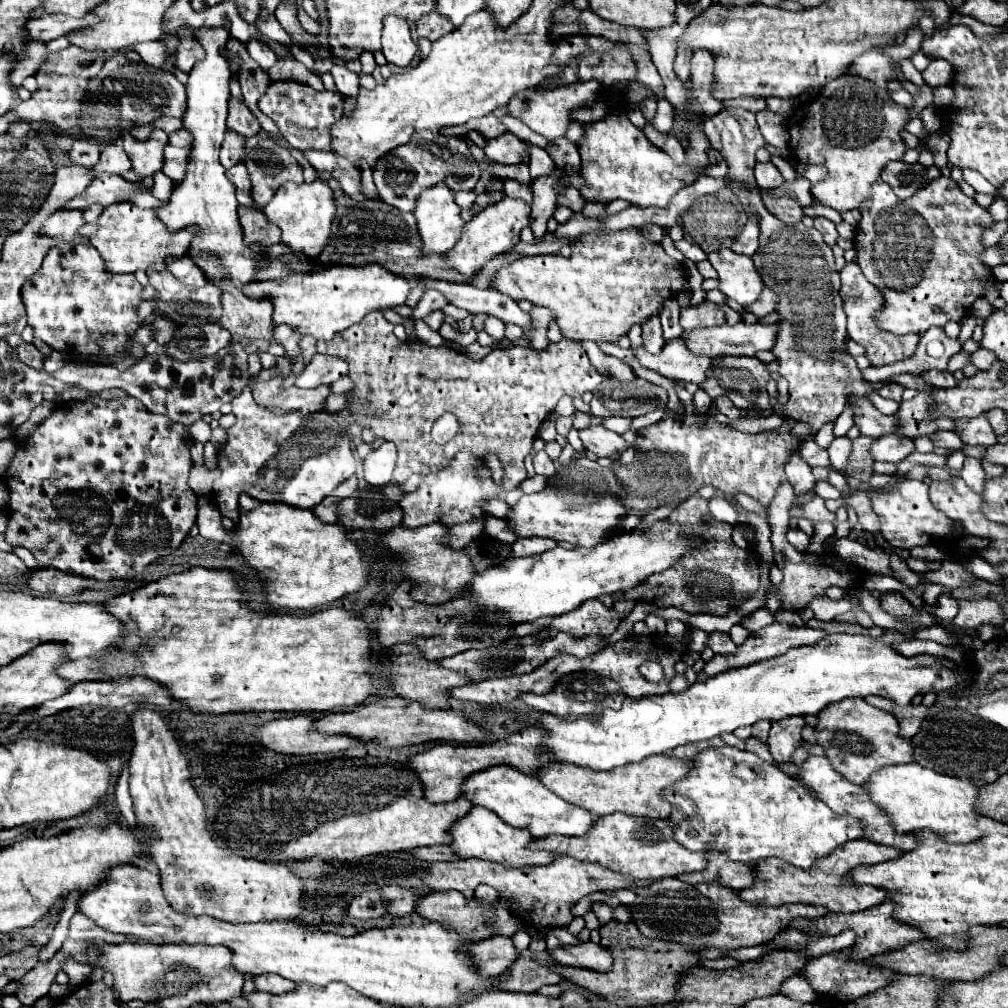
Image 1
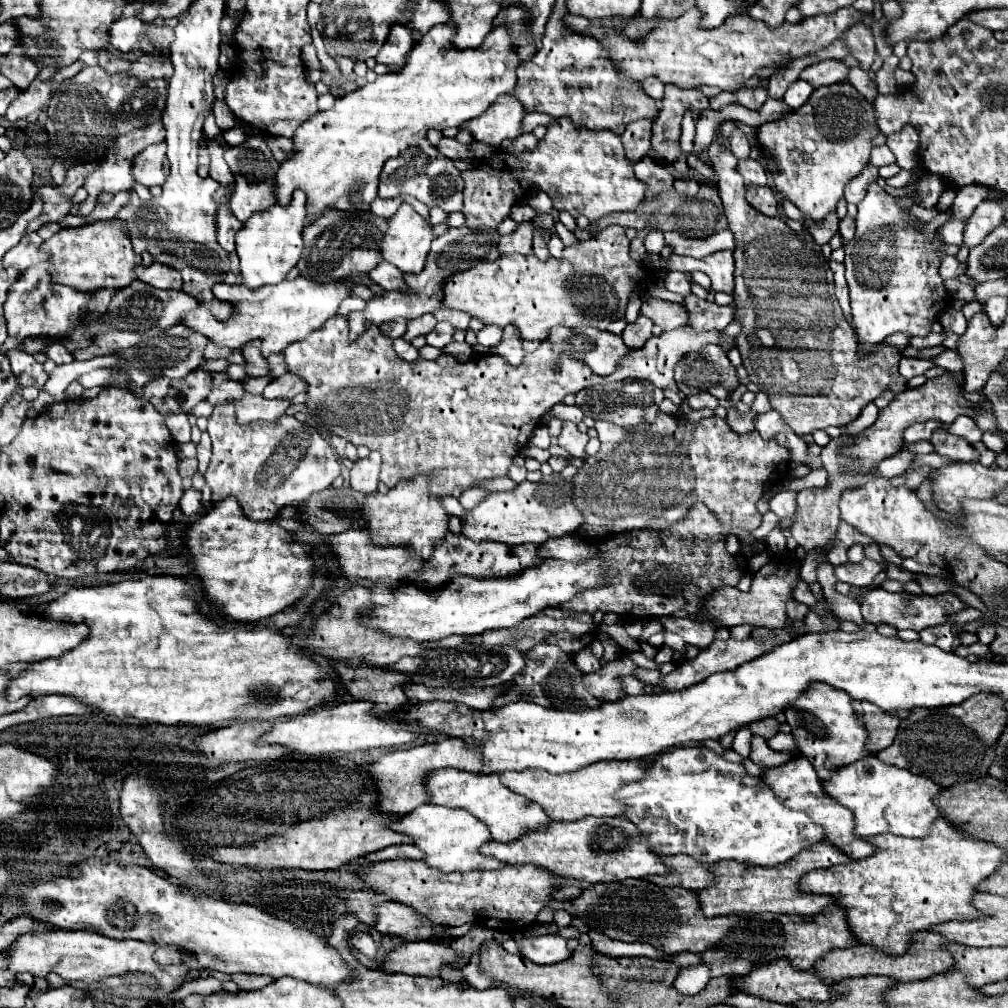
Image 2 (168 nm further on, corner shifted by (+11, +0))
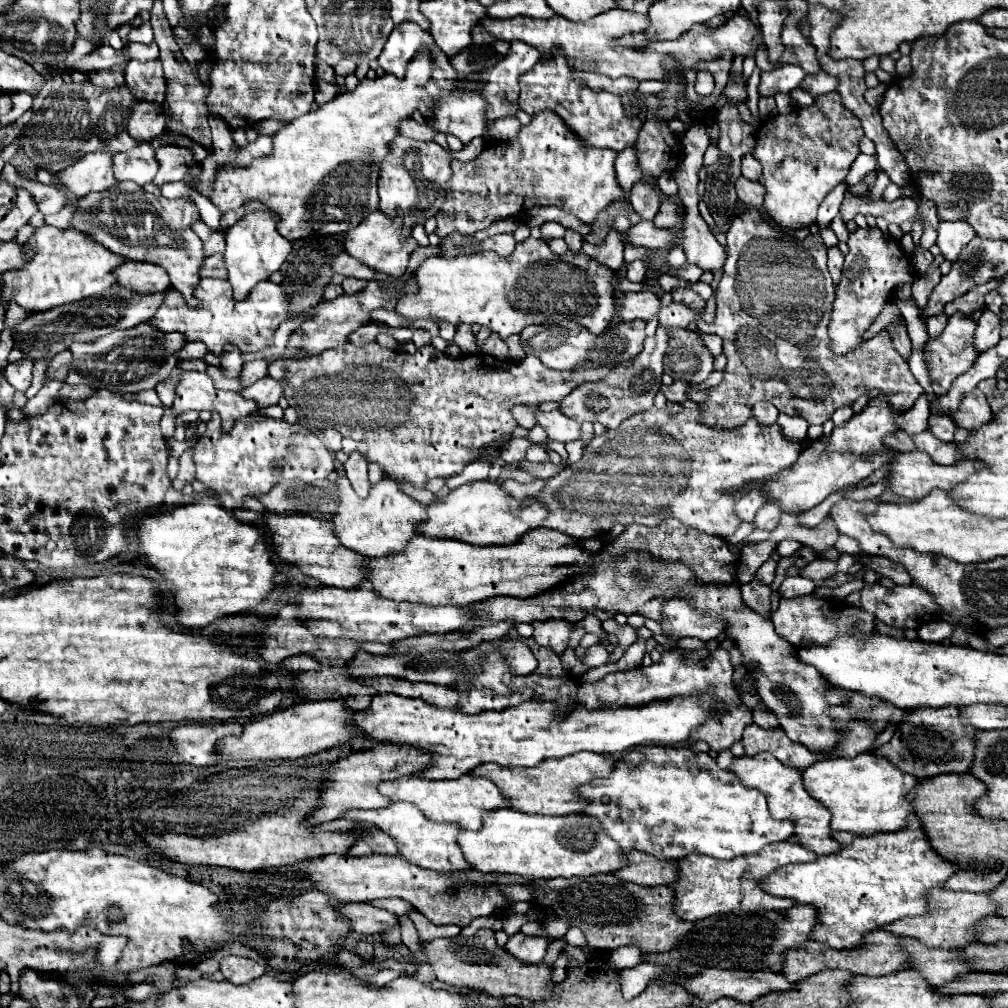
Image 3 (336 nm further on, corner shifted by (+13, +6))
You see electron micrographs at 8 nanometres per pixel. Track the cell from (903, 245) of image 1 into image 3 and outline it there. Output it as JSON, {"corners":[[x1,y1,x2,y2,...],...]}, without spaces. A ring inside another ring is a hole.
{"corners":[[858,228,856,232,850,232,848,248,850,252,846,254,842,280,836,286,832,324,828,326,830,348,836,354,848,354,858,348,868,328,882,312,882,306,892,300,894,290,916,280,914,258,906,250,902,250,898,240,884,236,880,228]]}

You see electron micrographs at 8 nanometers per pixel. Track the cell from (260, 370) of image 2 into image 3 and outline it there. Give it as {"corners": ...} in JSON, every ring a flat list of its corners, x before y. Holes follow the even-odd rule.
{"corners":[[230,344,220,356,220,366,222,366,226,376,240,376,242,374,242,364,244,364,242,352,234,344]]}

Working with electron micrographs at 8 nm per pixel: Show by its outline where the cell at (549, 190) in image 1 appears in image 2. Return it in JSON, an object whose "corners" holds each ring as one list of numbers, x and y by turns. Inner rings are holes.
{"corners":[[522,222,516,232,500,236,498,250,500,254,530,254,532,252,532,222]]}

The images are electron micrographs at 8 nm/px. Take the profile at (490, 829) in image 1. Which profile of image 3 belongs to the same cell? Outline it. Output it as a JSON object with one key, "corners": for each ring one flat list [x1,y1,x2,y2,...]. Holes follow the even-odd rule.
{"corners":[[394,802,388,808,380,808,380,810,348,812,344,818,354,820,354,822,370,822,378,830,390,834,398,842,398,854,420,868,428,868,428,870,436,870,436,872,456,872,456,870,472,868,466,862,466,858,462,856,462,850,456,842,462,826,450,824,450,822,434,822,428,816,424,816,416,804]]}

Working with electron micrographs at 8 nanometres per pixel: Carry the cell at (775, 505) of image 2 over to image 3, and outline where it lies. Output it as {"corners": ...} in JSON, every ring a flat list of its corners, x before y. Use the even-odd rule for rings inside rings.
{"corners":[[770,500,770,502,766,502,764,508,758,510,754,524,756,524,756,528,762,528,762,530,774,530,780,522,780,516,782,516,780,504,776,500]]}

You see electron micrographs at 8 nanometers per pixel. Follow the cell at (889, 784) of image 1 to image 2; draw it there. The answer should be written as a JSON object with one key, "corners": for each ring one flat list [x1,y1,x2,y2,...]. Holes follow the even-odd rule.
{"corners":[[866,756,854,762,854,766,842,766,842,770,836,770,830,780,822,782,822,788,826,788,828,796,838,804,852,810,854,834,862,838,884,832,922,838,930,832,932,822,940,816,932,798,940,794,942,786,938,786,930,778,888,766,876,756]]}

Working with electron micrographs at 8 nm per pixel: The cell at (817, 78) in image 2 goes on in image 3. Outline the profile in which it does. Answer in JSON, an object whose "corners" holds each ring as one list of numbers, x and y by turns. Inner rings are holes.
{"corners":[[784,64,778,70,762,72,760,94,774,96,776,92,790,92,792,88,798,88,802,84,804,76,806,76,806,72,798,64]]}

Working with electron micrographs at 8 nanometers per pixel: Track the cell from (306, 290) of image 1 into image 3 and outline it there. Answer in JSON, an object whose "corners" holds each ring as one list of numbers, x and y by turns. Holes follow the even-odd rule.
{"corners":[[202,278,196,286,196,298,202,304,198,308,188,308,184,296,176,290,170,290,150,324,170,332,182,332,186,334,188,342,200,340,214,354,222,354,228,344,236,344,242,352,258,352,272,346,274,332,288,318,290,306,290,296,284,294,282,284,270,280,256,284,256,288,252,288,246,300,236,300,232,294,232,284,228,284,228,280]]}

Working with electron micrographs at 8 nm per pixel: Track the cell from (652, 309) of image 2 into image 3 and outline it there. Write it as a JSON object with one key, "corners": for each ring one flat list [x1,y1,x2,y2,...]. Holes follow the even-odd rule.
{"corners":[[626,292,626,298,620,310,620,320,626,322,626,320,640,318,648,322,660,314,660,308,662,308,662,302,654,292]]}

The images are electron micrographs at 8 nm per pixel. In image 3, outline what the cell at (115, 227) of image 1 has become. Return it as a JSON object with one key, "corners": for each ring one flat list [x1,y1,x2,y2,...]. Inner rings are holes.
{"corners":[[42,226,36,230,28,242,26,250,34,248,36,254,26,262,22,270,12,270,4,274,4,300,14,298,22,308,32,312,42,312,54,306,70,304,82,298,90,298,96,294,104,294,116,284,116,268,126,262,124,256,110,252,102,244,98,244,92,236,78,232,74,228,54,228]]}

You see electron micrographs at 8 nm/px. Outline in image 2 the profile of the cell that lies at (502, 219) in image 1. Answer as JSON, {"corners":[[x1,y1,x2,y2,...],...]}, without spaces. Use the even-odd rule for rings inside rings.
{"corners":[[466,226,462,228,450,228,446,234,442,234,440,238,436,238,432,242,432,254,428,254,428,260,426,260,426,266,424,270,418,274,418,276,412,276,412,274,404,274,404,282,406,282,406,290,390,290,390,292,384,292,382,296,376,296,372,298,364,310,360,312,350,312,346,316,348,320,348,328,350,328,350,334,348,338,350,340,356,340,362,336,362,332,368,330,368,326,378,326,382,322,388,322,388,320,396,320,396,318,404,318,404,320,410,320,410,318,418,318,426,312,434,312,440,307,442,298,442,280,448,278,450,274,456,274,456,272,462,272,470,266,474,266,474,262,478,260,496,260,498,258,498,252,496,252,496,246,490,246,490,242,486,238,476,238,474,240,474,230,468,230]]}

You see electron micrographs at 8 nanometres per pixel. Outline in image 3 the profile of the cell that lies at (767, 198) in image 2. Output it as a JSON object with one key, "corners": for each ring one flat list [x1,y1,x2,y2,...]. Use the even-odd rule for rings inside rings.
{"corners":[[740,176,736,180,736,194,738,194,738,198,742,200,744,206,748,206,748,208,762,208,764,196,766,196,766,188,760,182,746,180,744,176]]}

